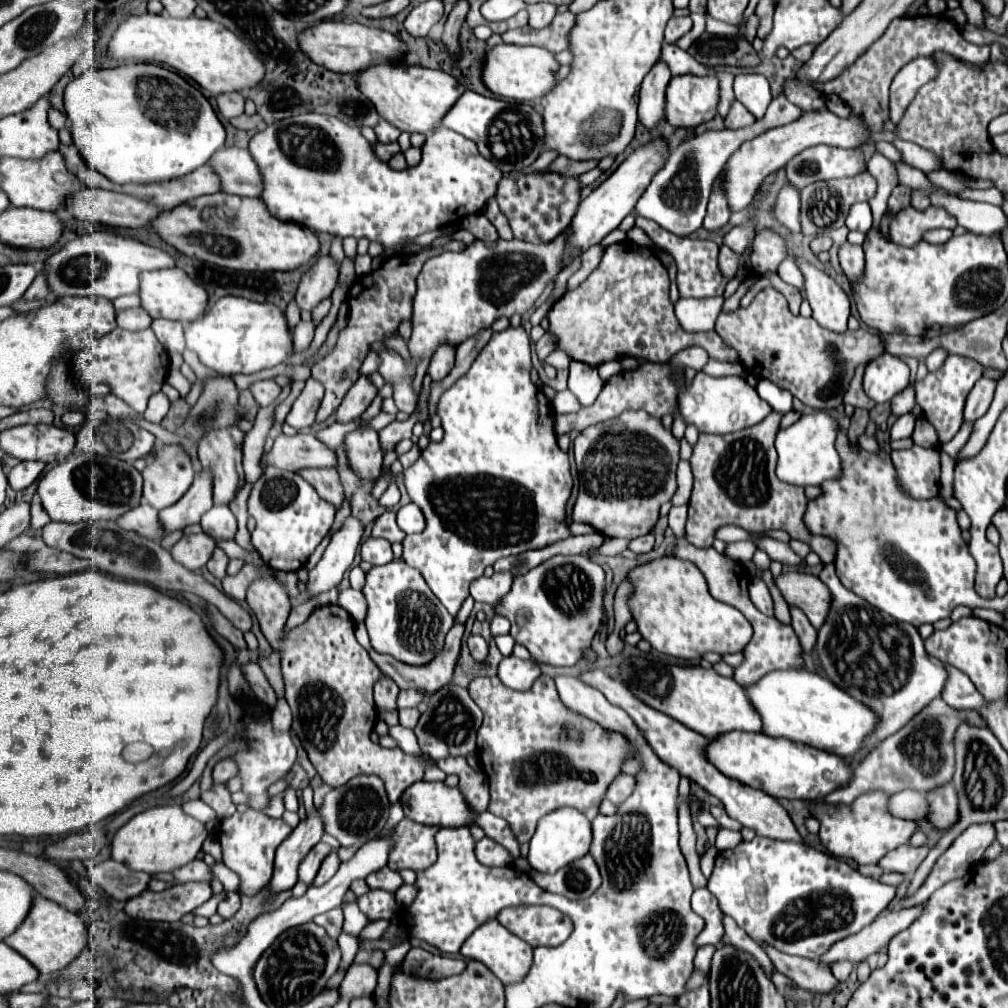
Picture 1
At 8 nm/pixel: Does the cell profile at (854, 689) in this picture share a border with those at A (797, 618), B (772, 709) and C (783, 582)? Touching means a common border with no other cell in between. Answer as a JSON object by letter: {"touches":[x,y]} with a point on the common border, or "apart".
{"A":{"touches":[816,638]},"B":{"touches":[860,702]},"C":{"touches":[831,599]}}

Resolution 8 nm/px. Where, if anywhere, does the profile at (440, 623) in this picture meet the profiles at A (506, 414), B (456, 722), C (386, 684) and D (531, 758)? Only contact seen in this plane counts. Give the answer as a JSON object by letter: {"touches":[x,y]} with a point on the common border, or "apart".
{"A":{"touches":[428,587]},"B":"apart","C":"apart","D":"apart"}

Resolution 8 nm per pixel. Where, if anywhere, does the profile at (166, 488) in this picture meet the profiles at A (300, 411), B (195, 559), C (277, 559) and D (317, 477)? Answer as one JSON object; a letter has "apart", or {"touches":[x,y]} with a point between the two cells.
{"A":"apart","B":"apart","C":"apart","D":"apart"}

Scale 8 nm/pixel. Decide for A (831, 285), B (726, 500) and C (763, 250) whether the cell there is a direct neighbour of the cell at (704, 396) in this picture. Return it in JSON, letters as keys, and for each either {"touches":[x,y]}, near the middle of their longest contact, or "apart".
{"A":"apart","B":{"touches":[738,429]},"C":"apart"}

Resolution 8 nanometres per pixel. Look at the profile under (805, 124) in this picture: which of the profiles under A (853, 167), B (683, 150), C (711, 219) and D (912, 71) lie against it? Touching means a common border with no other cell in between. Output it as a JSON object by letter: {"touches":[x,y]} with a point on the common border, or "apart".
{"A":{"touches":[819,144]},"B":{"touches":[751,138]},"C":{"touches":[726,203]},"D":{"touches":[894,77]}}

